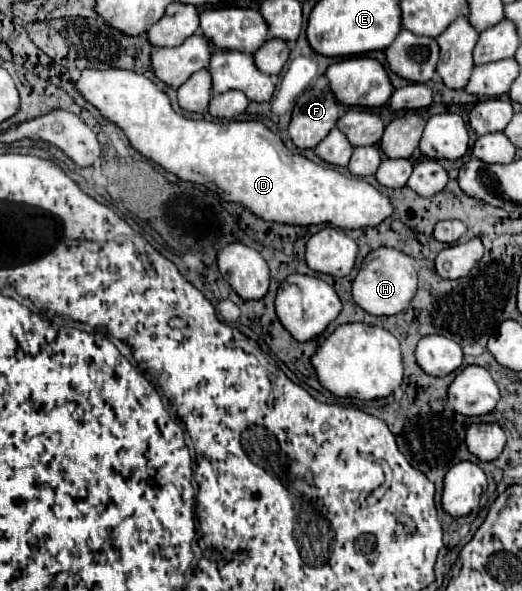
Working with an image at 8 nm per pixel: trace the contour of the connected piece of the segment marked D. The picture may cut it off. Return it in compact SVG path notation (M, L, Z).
M82 70L80 78L74 82L74 86L80 90L80 94L92 102L102 116L118 124L130 144L162 166L164 170L176 174L180 180L202 184L208 188L208 184L216 186L216 192L228 200L238 202L246 206L250 212L254 212L258 218L270 220L270 222L284 222L284 224L332 224L342 230L352 228L366 228L366 226L378 226L382 220L394 214L394 204L388 196L380 194L372 184L368 184L362 178L348 178L340 174L332 166L322 166L306 156L292 154L284 142L266 128L260 120L248 120L248 122L212 122L212 120L194 120L184 118L172 108L172 102L164 90L160 90L154 82L150 82L144 74L136 74L132 70Z

